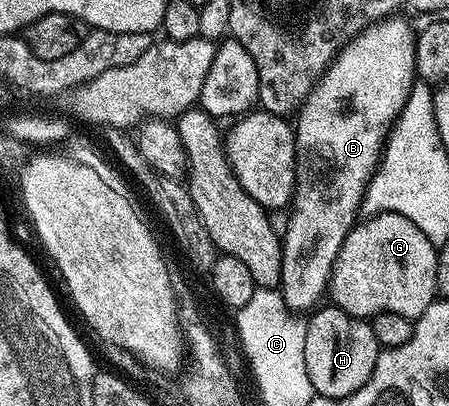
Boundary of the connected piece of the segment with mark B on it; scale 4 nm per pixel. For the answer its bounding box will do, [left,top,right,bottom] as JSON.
[279,17,417,309]

